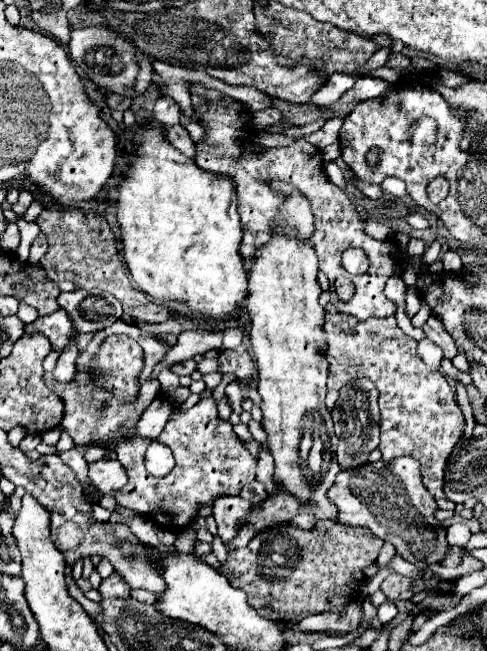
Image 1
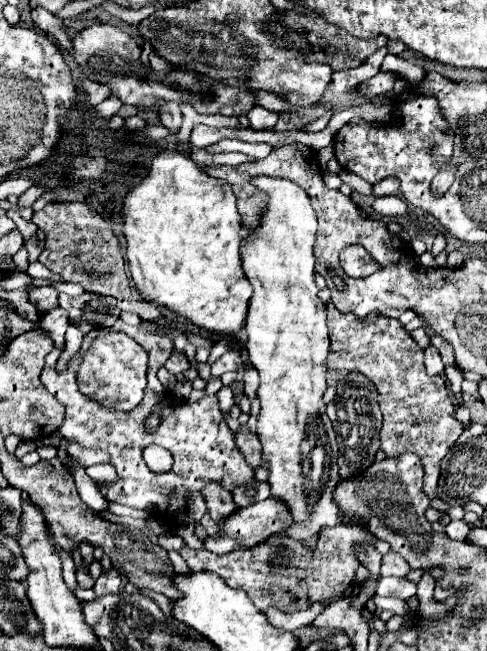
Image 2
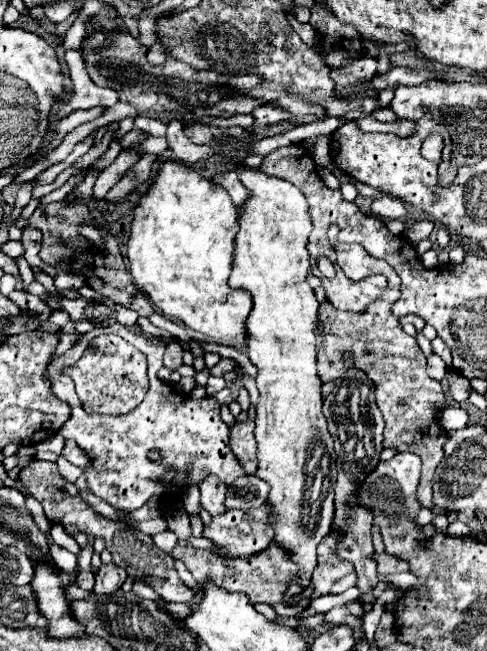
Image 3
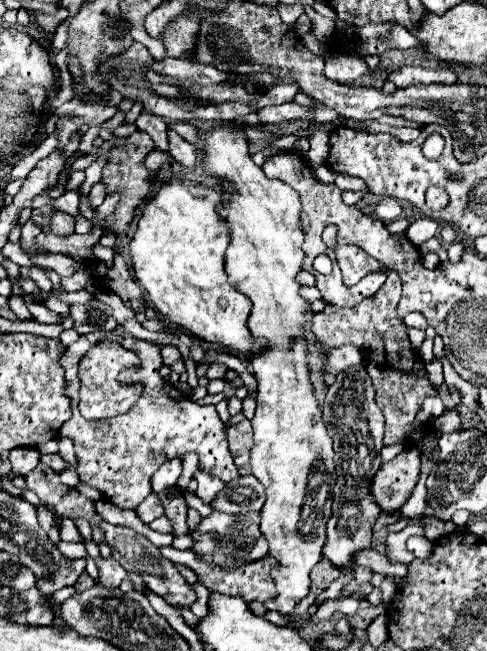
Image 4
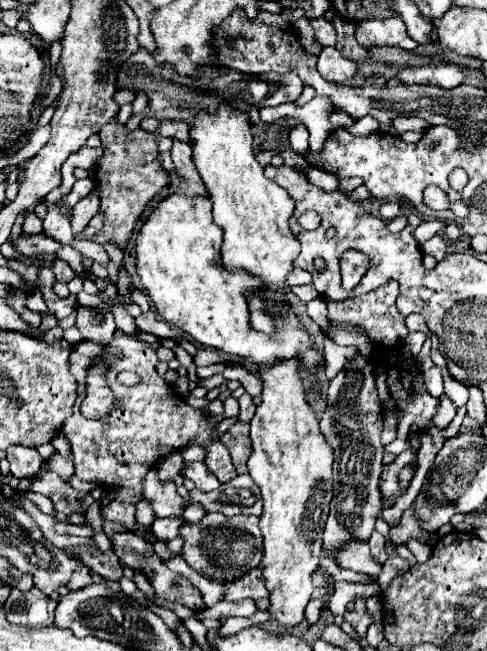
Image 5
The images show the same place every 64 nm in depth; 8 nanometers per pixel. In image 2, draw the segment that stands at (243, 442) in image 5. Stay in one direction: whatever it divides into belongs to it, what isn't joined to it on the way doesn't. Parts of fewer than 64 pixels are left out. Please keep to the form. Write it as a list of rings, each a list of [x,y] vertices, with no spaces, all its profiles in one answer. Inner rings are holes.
[[[240,426],[240,432],[236,434],[236,444],[242,450],[242,454],[246,456],[246,460],[250,462],[250,466],[258,468],[262,462],[260,456],[260,440],[256,440],[256,434],[252,434],[248,430],[248,426]]]

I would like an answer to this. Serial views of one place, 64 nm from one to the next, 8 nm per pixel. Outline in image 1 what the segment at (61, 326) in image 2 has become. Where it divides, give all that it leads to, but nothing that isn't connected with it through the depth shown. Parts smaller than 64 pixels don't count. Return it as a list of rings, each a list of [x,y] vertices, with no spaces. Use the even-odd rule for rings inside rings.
[[[58,310],[58,312],[50,314],[50,316],[38,318],[34,322],[34,326],[52,342],[52,348],[56,352],[62,352],[68,346],[68,342],[72,342],[72,340],[76,342],[78,350],[82,352],[88,346],[88,342],[92,340],[92,334],[78,334],[74,330],[72,320],[68,318],[68,314],[64,310]]]

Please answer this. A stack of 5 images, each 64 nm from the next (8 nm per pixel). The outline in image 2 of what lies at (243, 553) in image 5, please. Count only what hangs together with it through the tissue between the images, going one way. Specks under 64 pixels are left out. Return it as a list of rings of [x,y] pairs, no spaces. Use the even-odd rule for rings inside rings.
[[[270,496],[268,500],[236,510],[220,526],[220,536],[240,538],[244,546],[254,546],[276,532],[284,532],[292,524],[292,514],[284,500]]]

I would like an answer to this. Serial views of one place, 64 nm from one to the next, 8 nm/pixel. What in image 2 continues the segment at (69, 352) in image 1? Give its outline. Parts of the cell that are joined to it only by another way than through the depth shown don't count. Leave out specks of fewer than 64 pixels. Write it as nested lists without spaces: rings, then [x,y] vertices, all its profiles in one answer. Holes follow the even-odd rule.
[[[70,324],[68,332],[66,332],[66,346],[62,348],[62,354],[60,354],[60,358],[58,358],[56,366],[54,366],[54,370],[58,374],[62,374],[64,370],[68,370],[68,364],[74,358],[74,354],[78,354],[78,350],[82,346],[82,340],[84,340],[84,334],[74,324]]]

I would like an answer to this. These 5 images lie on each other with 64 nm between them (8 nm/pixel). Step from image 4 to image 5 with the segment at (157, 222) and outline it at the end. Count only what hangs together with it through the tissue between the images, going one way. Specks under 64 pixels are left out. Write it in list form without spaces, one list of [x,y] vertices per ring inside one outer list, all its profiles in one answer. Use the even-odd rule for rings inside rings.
[[[172,192],[152,208],[136,238],[136,270],[158,316],[190,334],[198,346],[240,356],[246,364],[300,358],[312,368],[316,350],[310,350],[312,342],[300,324],[280,324],[270,336],[250,328],[244,290],[258,288],[260,282],[244,272],[232,274],[224,270],[220,260],[222,238],[222,228],[212,220],[210,196],[190,198],[182,192]]]

